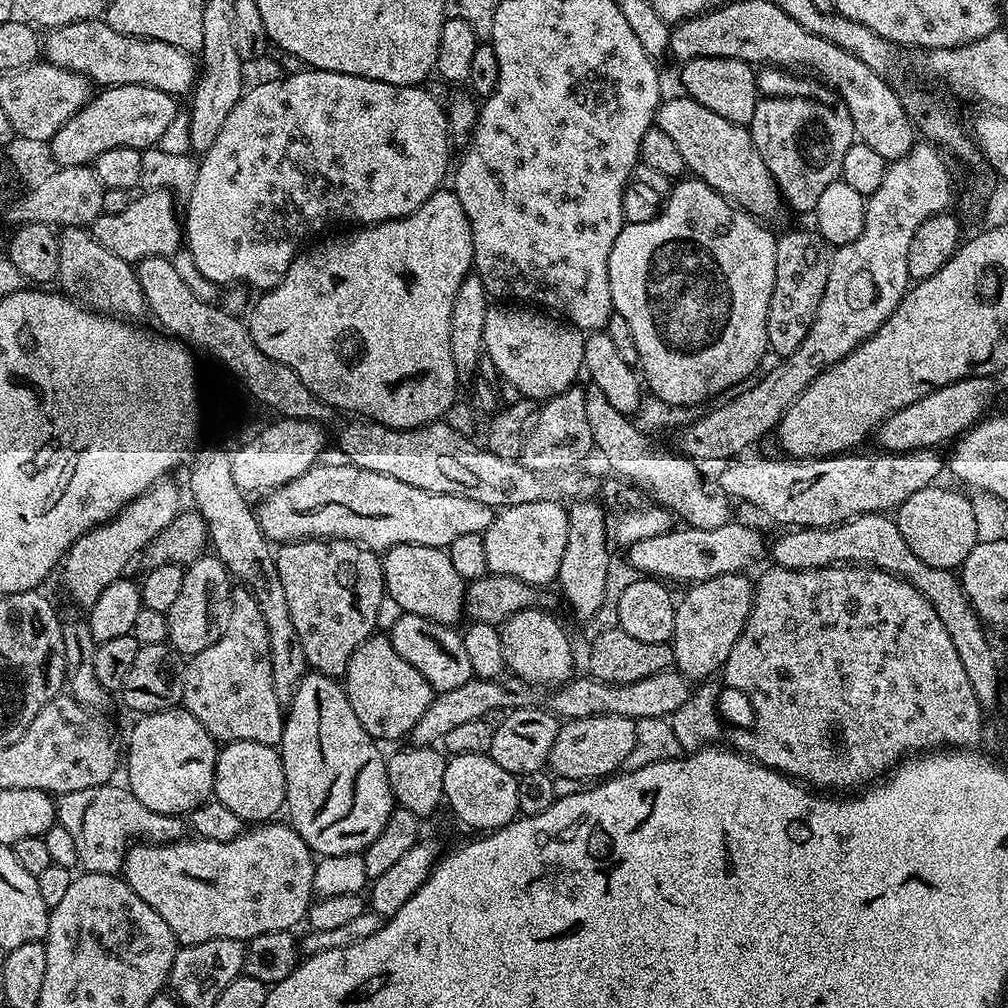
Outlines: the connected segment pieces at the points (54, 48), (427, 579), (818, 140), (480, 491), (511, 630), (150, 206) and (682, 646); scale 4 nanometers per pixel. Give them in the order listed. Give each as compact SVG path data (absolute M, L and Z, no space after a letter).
M104 18L79 20L51 29L43 37L42 56L47 63L67 72L80 72L96 86L145 84L177 98L187 97L198 79L198 60L193 53L170 46L170 42L118 34Z
M399 544L387 549L383 553L384 586L390 600L401 607L402 612L418 614L422 618L430 618L439 624L449 626L459 625L459 620L464 616L464 589L466 581L454 570L447 551L434 546L414 546L413 544Z
M764 70L757 75L756 85L760 91L760 100L754 106L750 131L758 154L762 154L762 162L766 162L766 170L770 170L774 182L780 187L781 201L787 207L789 204L796 212L812 214L816 211L816 203L822 190L840 179L842 158L846 158L846 150L857 143L857 139L850 110L846 110L839 95L819 79L803 80L800 76L803 75L781 74L776 70Z
M356 422L360 424L344 424L340 428L340 433L337 434L334 440L335 447L342 450L345 461L352 464L355 468L362 470L374 470L374 474L386 474L390 478L398 478L398 482L407 482L409 486L418 486L418 490L430 490L434 494L454 494L462 498L474 498L474 502L482 502L487 508L499 510L501 508L513 508L514 506L522 506L526 502L538 502L545 499L544 492L545 477L539 472L532 472L526 465L521 464L519 460L507 460L506 458L498 458L498 454L489 452L487 447L480 448L475 443L475 439L458 434L458 430L450 430L450 426L446 422L437 422L435 424L423 424L420 428L387 428L381 424L373 424L371 422Z
M527 608L499 625L502 658L511 675L522 677L537 689L555 690L573 679L572 644L563 626L550 613L543 612L542 608Z
M163 188L144 190L140 197L129 199L126 210L122 214L105 216L101 214L90 226L92 237L110 254L118 254L118 258L129 262L138 262L142 258L155 256L174 257L181 251L180 216L176 213L177 201L172 192Z
M738 572L722 574L718 578L691 585L685 591L688 593L679 597L670 643L675 671L685 680L707 681L715 677L723 669L726 658L730 658L730 650L734 650L734 642L738 642L752 609L754 584L748 578Z

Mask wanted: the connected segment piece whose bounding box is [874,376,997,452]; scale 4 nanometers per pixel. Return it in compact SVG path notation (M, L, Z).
M971 376L935 388L933 392L926 394L926 398L918 398L918 402L886 417L876 429L874 440L881 444L877 445L884 452L912 452L916 448L936 448L947 440L955 441L989 411L988 399L996 392L996 382L991 376Z

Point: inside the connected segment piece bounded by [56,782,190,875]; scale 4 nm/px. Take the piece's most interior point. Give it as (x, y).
(105, 821)

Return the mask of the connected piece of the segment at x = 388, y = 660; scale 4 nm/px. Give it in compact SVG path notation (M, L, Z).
M384 634L369 636L358 650L354 650L342 683L358 722L362 722L364 729L377 742L400 740L403 736L405 739L414 730L418 718L426 714L434 695L430 682L426 682L426 678L422 678L422 674L418 674L418 670L394 650Z

